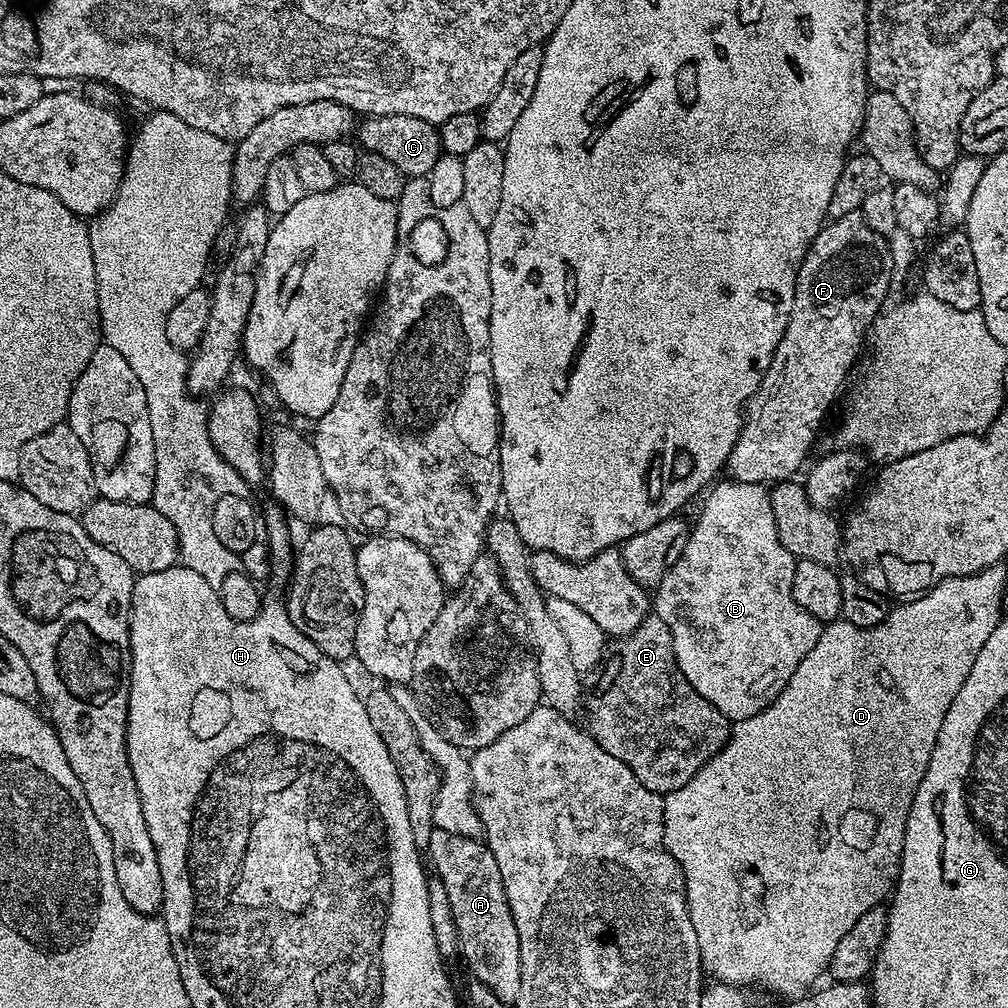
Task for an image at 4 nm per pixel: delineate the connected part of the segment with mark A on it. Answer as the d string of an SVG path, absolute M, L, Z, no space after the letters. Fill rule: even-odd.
M433 828L426 856L430 864L432 859L435 875L442 886L446 886L446 898L450 898L450 910L460 939L459 955L464 956L475 979L481 980L502 1002L515 1005L518 989L522 986L522 954L518 946L518 930L506 902L506 890L494 854L487 843L475 836Z

